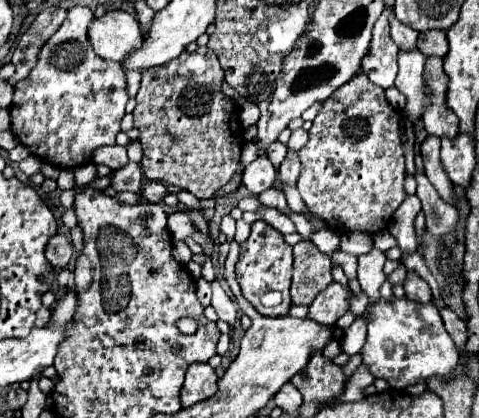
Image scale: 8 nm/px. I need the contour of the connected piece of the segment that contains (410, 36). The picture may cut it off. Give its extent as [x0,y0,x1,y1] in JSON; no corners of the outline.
[390,19,418,51]

